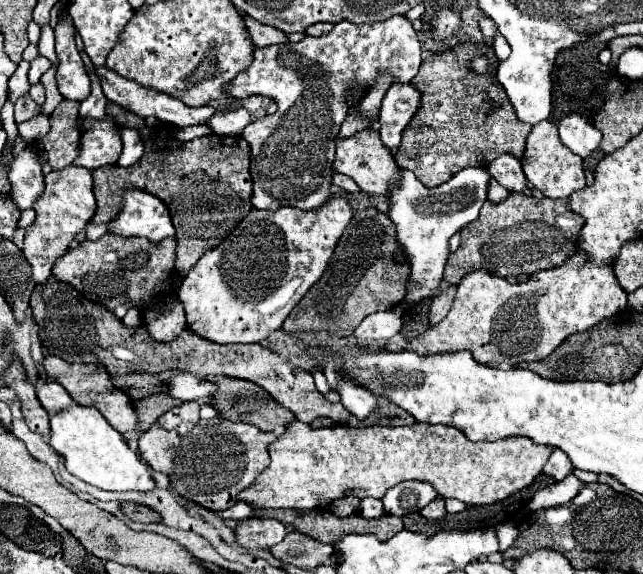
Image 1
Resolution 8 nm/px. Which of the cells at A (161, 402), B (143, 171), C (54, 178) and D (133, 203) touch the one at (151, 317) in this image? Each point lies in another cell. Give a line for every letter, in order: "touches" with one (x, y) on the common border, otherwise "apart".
A: apart
B: touches (175, 254)
C: touches (58, 258)
D: touches (141, 236)

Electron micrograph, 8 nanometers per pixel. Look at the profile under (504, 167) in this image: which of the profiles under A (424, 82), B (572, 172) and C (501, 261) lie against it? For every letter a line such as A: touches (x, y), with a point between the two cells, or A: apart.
A: touches (503, 155)
B: touches (524, 174)
C: touches (517, 192)

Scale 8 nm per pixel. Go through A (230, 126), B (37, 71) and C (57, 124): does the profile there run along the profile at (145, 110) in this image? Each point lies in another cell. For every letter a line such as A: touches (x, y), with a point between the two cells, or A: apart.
A: touches (210, 118)
B: apart
C: apart

